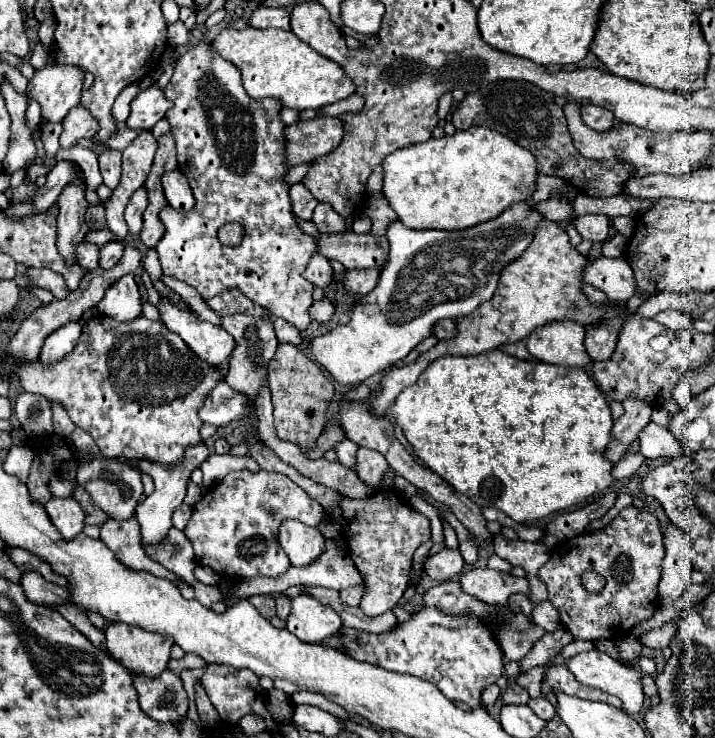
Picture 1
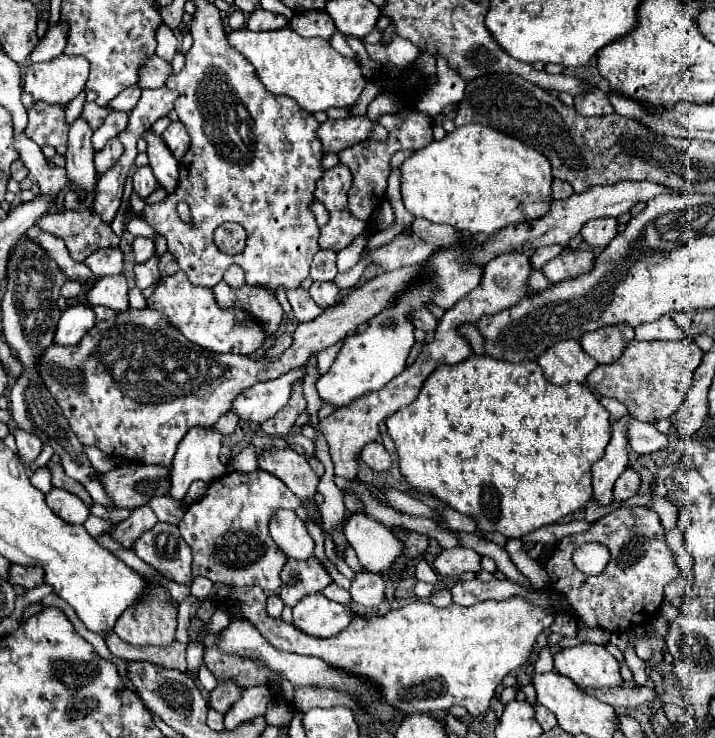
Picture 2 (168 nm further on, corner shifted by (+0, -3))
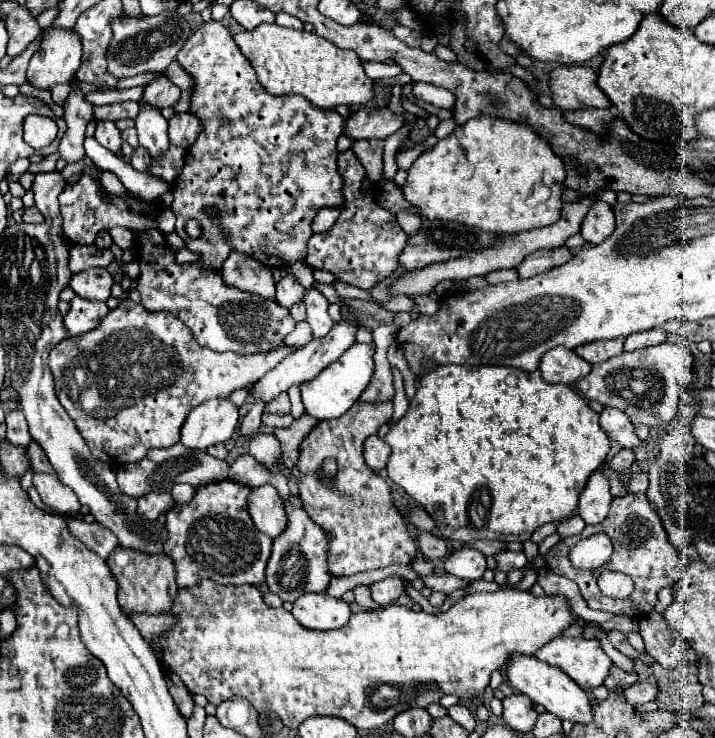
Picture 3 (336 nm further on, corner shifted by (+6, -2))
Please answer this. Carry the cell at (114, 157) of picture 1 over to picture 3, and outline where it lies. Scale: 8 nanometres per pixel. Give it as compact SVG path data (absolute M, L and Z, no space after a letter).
M96 121L96 133L94 133L94 139L100 141L106 149L110 149L112 153L116 153L122 145L122 139L120 139L120 131L116 127L116 123L112 121Z

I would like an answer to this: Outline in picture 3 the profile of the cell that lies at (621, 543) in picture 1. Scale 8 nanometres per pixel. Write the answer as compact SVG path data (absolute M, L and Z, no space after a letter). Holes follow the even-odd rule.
M622 495L622 497L614 497L612 499L612 505L610 505L610 513L608 517L598 523L598 525L588 525L584 527L584 531L580 535L574 535L574 537L568 537L568 539L562 539L558 545L554 545L550 549L550 553L546 555L546 563L548 567L558 573L558 575L564 575L572 581L578 583L580 587L580 593L584 597L584 601L588 603L590 609L600 609L600 611L610 611L610 613L616 613L616 615L630 615L630 617L636 617L636 619L642 619L644 615L648 615L656 601L658 601L658 591L676 583L682 575L682 565L680 565L680 559L672 547L672 543L668 541L668 535L662 527L662 521L660 517L656 515L656 511L650 507L646 495ZM594 533L606 533L614 545L614 553L610 555L610 559L594 569L594 571L584 571L584 569L578 569L570 563L568 559L568 553L570 549L580 541L580 539L586 539ZM602 571L620 571L620 573L626 573L632 577L634 581L634 591L630 597L626 599L612 599L612 597L606 597L600 593L598 585L596 585L596 579Z

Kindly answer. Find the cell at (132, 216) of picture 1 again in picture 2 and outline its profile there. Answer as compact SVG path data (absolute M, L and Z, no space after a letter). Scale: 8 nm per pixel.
M142 166L142 168L138 168L138 170L134 172L134 176L132 176L132 186L134 186L134 192L136 192L142 200L146 200L146 198L158 188L158 182L156 182L150 166Z

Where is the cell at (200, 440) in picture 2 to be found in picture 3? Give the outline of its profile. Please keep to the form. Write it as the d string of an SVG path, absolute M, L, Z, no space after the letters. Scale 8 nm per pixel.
M208 399L194 407L182 427L182 443L206 451L210 445L228 441L238 423L238 407L230 399Z

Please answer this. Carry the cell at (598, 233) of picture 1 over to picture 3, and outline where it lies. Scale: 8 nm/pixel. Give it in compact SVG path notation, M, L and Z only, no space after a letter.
M596 201L590 207L590 211L588 211L588 215L586 215L584 223L582 223L584 239L588 243L598 245L598 243L606 241L612 235L612 231L614 231L612 207L608 203L604 203L604 201Z

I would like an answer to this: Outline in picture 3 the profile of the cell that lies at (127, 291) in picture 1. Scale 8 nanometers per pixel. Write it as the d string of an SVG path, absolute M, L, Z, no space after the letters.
M92 269L74 273L68 283L76 295L92 301L106 301L110 297L110 287L114 285L112 275L106 269Z

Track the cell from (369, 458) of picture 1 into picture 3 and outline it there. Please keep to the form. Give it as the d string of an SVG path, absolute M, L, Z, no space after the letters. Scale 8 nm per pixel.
M370 435L364 443L364 459L372 471L382 471L386 467L386 459L390 457L390 447L378 435Z

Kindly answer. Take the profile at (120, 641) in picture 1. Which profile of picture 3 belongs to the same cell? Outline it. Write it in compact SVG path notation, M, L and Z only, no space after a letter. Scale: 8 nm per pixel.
M118 545L114 553L108 555L106 563L118 583L118 603L126 615L128 613L160 615L172 607L172 601L178 593L178 585L174 563L166 553L144 555L142 551L128 551Z

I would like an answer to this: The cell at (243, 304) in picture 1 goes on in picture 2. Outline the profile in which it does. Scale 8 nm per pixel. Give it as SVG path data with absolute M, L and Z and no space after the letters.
M230 266L230 268L226 270L226 274L224 274L224 282L228 282L232 288L240 288L240 284L244 282L244 272L242 272L242 268Z

